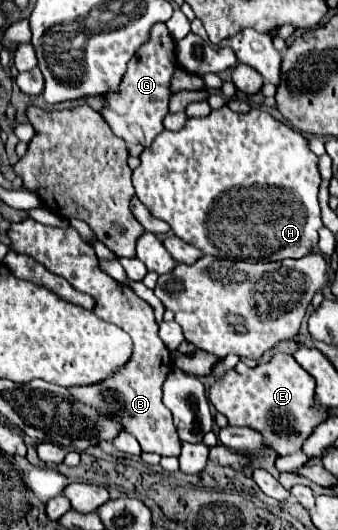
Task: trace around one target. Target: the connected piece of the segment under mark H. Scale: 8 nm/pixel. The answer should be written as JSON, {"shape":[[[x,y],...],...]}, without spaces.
{"shape":[[[227,105],[207,117],[191,117],[179,131],[163,131],[149,149],[141,153],[141,165],[133,171],[133,187],[153,217],[171,225],[171,231],[201,253],[229,261],[269,263],[301,259],[319,241],[321,207],[317,189],[321,175],[317,155],[309,151],[307,139],[273,119],[267,111],[251,109],[241,115]]]}

